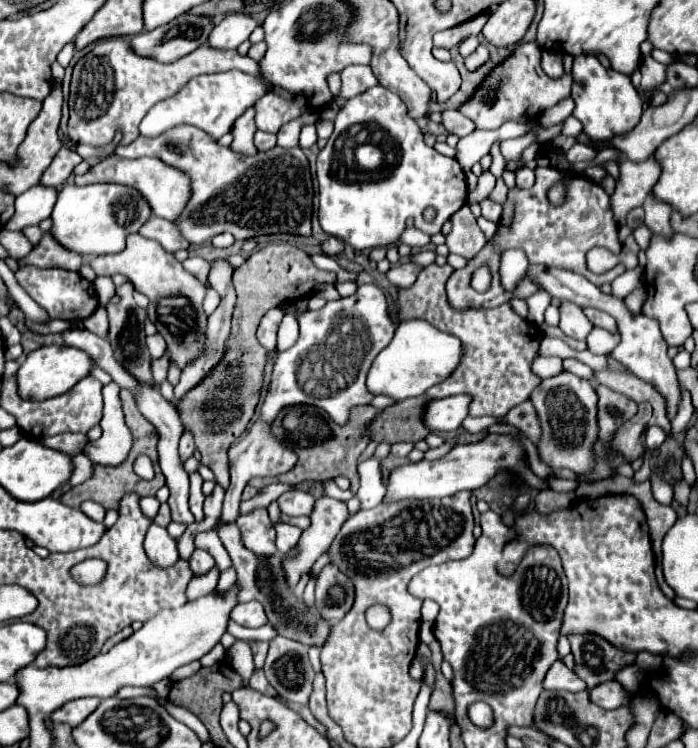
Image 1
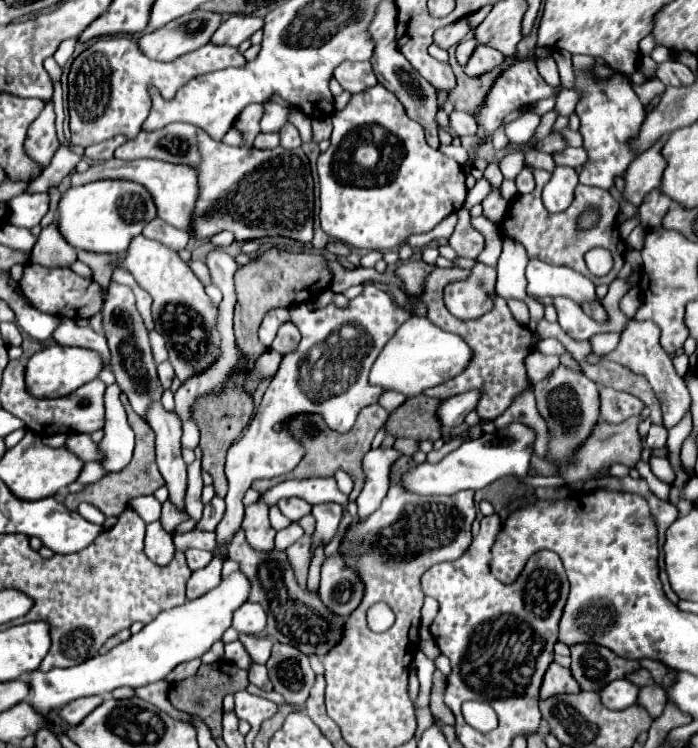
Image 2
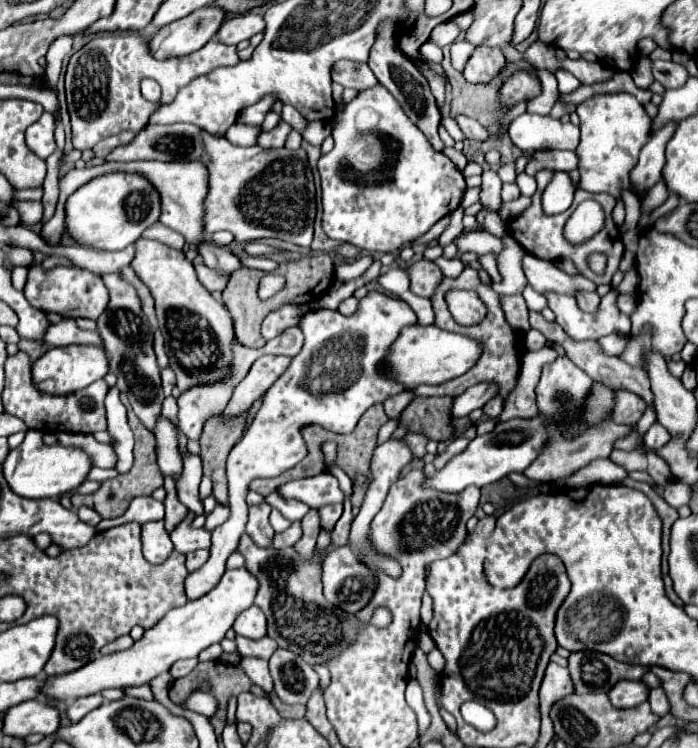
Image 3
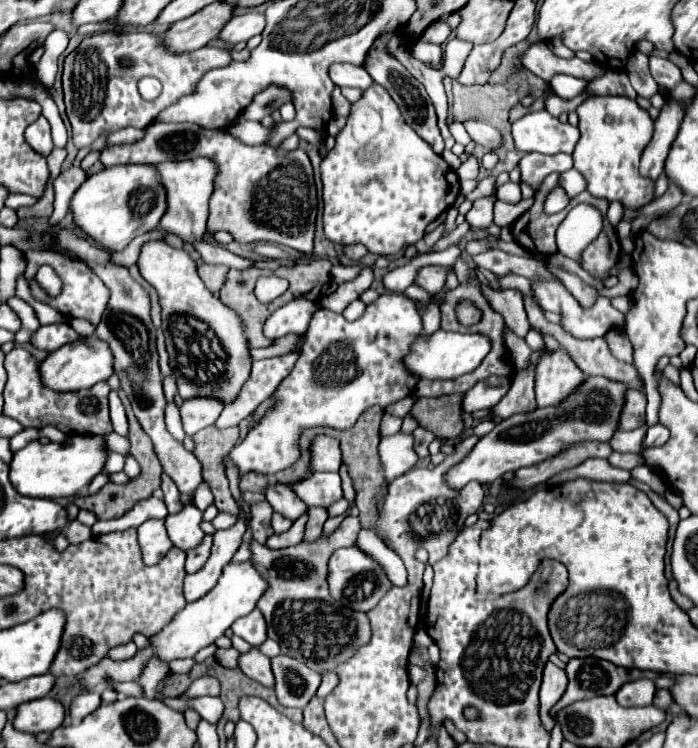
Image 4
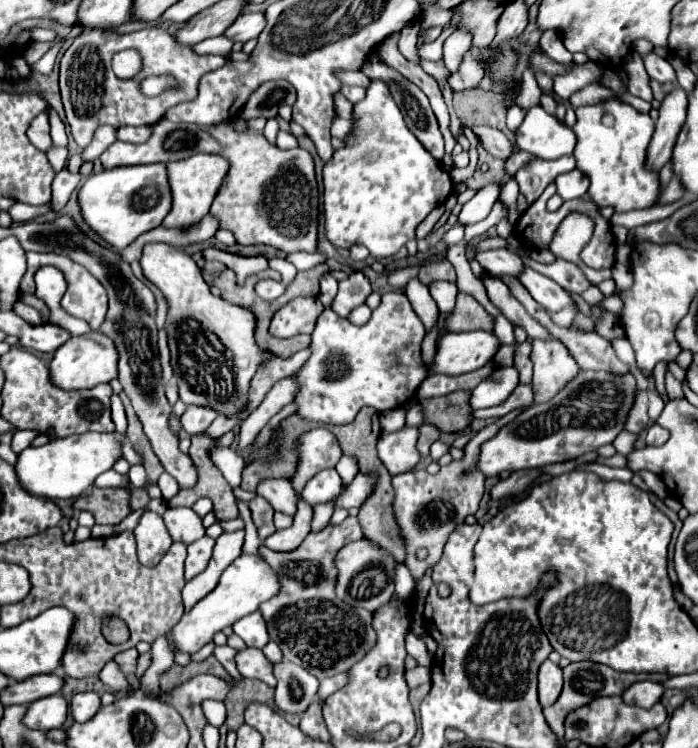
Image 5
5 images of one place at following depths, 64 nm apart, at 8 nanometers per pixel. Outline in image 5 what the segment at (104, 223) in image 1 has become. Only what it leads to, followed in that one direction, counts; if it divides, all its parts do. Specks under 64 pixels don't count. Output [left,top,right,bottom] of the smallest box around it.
[78,164,170,250]

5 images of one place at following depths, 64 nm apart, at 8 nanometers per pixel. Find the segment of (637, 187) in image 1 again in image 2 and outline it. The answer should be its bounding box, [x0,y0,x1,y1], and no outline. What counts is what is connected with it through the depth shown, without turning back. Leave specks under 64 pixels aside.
[622,142,664,206]

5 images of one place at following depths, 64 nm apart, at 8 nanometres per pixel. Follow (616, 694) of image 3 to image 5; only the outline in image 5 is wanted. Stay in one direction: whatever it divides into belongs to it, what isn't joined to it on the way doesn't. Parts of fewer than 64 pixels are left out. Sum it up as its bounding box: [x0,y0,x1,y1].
[622,682,664,708]

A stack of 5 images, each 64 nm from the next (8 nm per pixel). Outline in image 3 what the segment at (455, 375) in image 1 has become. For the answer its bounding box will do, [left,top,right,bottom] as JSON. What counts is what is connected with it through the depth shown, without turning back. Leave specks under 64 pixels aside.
[416,266,522,418]

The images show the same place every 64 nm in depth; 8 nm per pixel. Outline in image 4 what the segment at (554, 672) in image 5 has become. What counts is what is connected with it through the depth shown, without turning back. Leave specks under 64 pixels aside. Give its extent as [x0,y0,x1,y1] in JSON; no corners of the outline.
[540,662,568,732]

